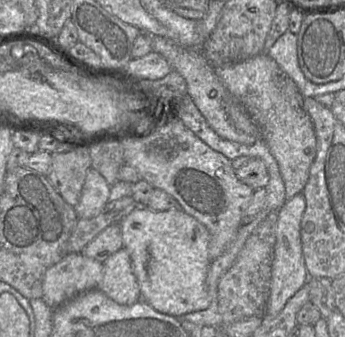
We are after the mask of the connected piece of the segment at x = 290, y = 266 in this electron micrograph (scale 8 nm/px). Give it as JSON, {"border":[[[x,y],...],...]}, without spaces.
{"border":[[[299,193],[291,199],[286,200],[278,211],[271,284],[266,311],[263,317],[276,316],[279,314],[286,302],[306,284],[309,278],[304,262],[300,238],[300,224],[305,207],[305,198],[302,193]]]}

